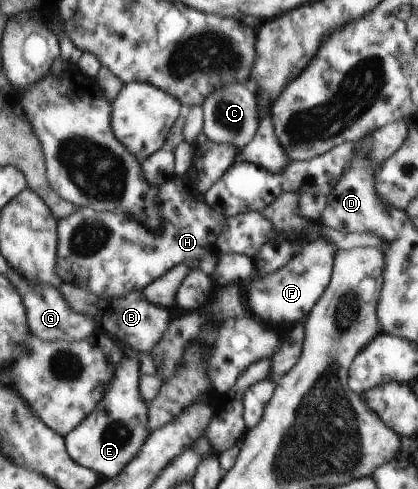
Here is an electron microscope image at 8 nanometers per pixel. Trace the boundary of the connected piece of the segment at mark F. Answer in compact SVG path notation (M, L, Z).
M319 236L315 242L307 244L297 256L293 256L293 260L282 266L281 270L275 270L267 276L254 274L251 280L241 284L248 295L251 314L277 328L284 326L286 322L304 322L329 284L335 254L335 246L325 236Z

